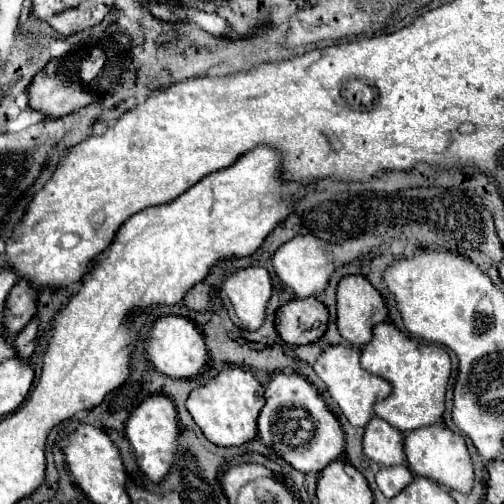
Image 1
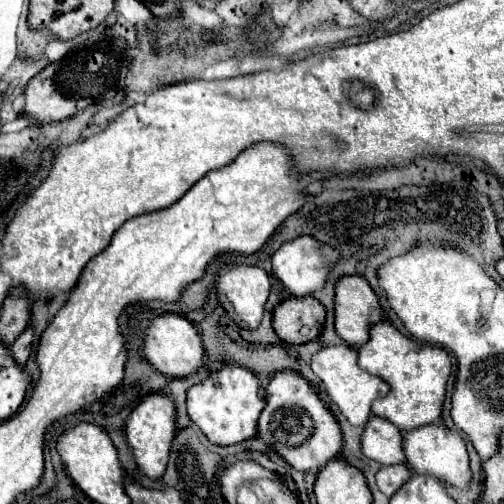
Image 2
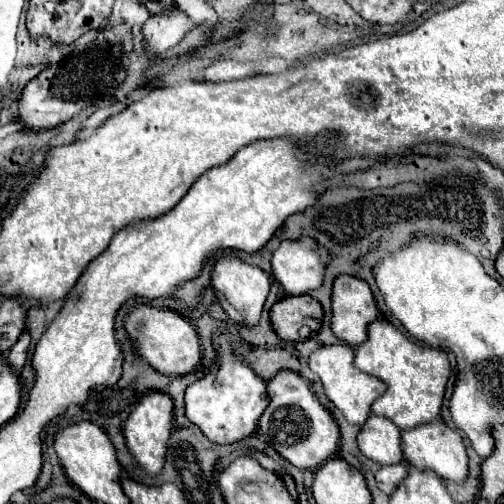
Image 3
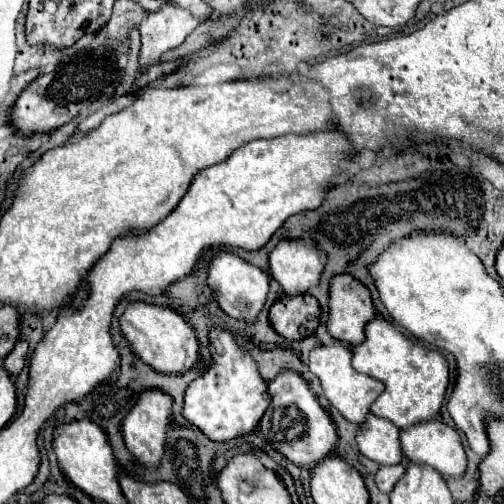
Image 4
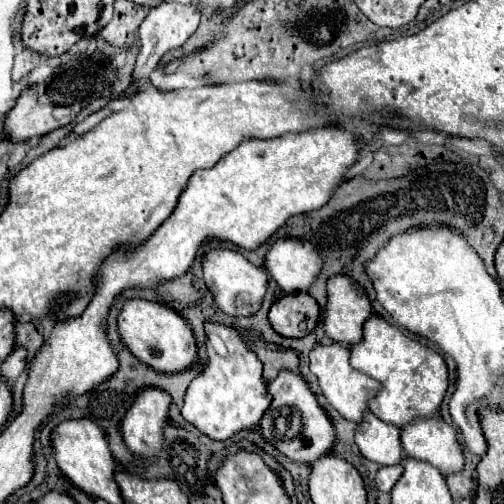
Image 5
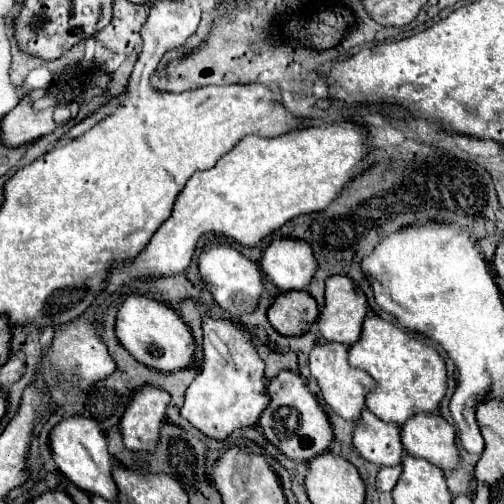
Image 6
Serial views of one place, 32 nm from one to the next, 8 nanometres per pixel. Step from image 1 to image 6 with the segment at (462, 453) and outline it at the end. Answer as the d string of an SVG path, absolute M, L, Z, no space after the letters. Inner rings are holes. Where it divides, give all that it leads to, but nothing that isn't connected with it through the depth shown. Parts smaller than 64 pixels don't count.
M428 412L428 414L416 414L412 416L404 426L402 426L402 444L404 450L412 456L426 458L428 462L436 464L438 468L456 468L458 464L458 448L456 448L456 430L452 424L448 424L438 412Z

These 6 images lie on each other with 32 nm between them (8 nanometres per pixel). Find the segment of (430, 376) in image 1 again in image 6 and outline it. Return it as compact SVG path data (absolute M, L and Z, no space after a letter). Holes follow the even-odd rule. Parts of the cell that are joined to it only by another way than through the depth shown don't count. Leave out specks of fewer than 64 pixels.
M370 312L364 318L362 336L358 338L356 344L350 346L348 362L350 362L350 366L366 370L374 378L376 386L366 394L366 406L370 412L374 412L384 422L396 422L402 426L414 414L434 412L446 394L446 364L444 364L444 358L440 356L440 352L434 346L430 346L426 340L422 340L420 336L408 334L406 330L394 326L392 322L386 322L384 318L376 316L374 312Z

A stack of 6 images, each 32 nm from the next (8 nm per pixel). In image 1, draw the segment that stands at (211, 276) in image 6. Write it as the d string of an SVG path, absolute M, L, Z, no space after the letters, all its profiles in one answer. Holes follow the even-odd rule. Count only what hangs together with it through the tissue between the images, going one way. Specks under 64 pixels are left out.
M250 266L226 274L220 284L220 300L232 322L242 330L258 330L272 296L272 280L266 268Z

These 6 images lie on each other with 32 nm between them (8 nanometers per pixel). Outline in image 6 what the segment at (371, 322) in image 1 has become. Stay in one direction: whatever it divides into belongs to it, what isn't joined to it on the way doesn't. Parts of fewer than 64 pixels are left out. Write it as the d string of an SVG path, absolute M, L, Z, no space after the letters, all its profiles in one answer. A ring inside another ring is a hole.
M332 276L326 280L326 302L316 318L326 340L352 346L360 338L366 314L366 296L348 276Z

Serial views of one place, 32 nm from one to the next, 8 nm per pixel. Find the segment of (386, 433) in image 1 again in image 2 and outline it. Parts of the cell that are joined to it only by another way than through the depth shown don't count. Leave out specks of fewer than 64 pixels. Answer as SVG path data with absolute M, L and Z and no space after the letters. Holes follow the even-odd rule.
M370 416L360 438L364 456L376 460L378 464L402 464L406 456L402 452L402 432L388 420L380 416Z

